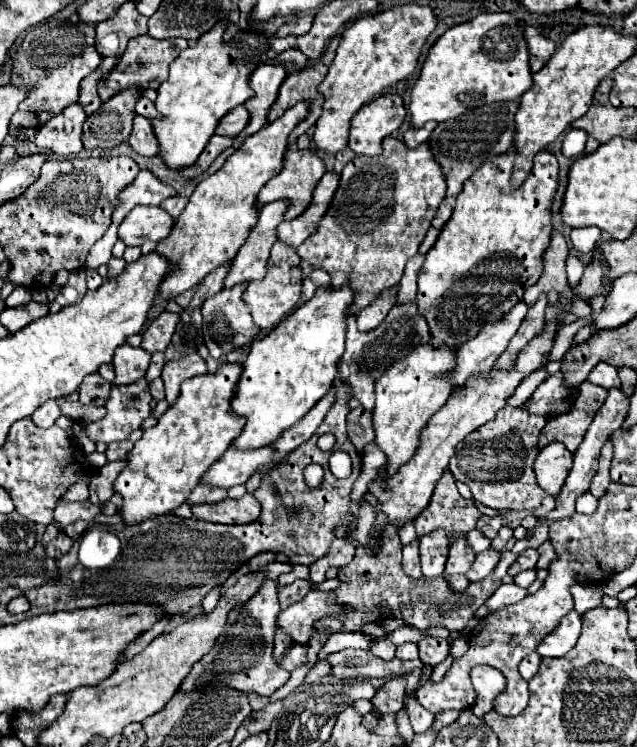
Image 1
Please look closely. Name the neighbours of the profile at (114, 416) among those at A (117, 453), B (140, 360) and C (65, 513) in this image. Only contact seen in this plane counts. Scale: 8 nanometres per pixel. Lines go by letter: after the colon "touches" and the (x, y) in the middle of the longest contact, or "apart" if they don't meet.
A: touches (118, 440)
B: touches (129, 383)
C: apart

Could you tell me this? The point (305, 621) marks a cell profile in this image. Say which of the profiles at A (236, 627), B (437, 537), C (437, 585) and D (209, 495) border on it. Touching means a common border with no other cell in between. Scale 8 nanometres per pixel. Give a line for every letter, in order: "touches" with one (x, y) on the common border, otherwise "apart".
A: touches (277, 617)
B: apart
C: touches (326, 616)
D: apart

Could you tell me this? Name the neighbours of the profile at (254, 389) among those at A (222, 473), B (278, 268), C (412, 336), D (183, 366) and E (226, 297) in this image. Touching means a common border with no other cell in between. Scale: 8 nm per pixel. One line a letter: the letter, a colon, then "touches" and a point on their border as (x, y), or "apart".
A: touches (250, 450)
B: touches (283, 319)
C: touches (344, 345)
D: apart
E: touches (253, 341)

